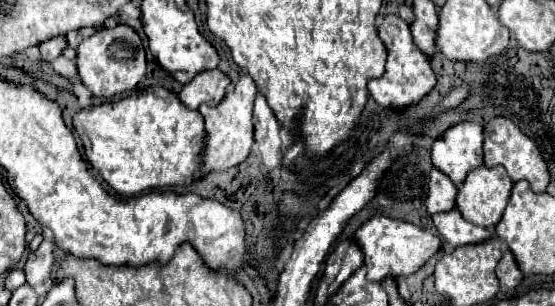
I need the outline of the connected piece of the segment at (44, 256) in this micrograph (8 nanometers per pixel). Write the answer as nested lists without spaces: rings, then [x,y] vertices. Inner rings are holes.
[[[49,229],[43,231],[43,243],[39,245],[37,251],[29,253],[29,259],[25,263],[25,275],[27,275],[27,283],[29,285],[41,285],[45,279],[51,277],[51,271],[53,271],[53,263],[55,263],[55,241],[53,241],[53,235],[51,231],[47,233]]]

